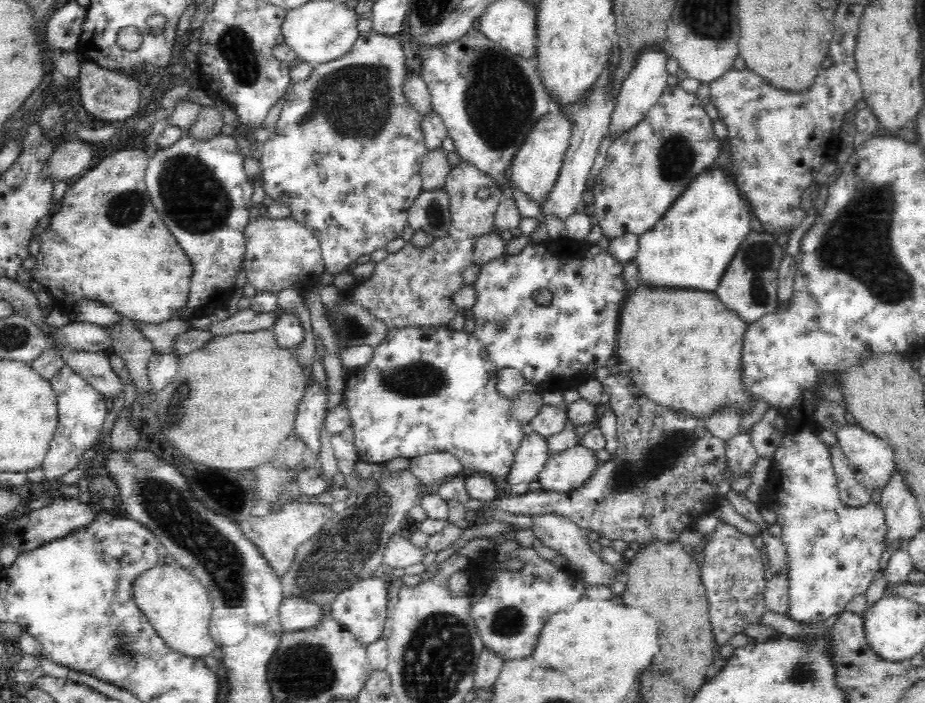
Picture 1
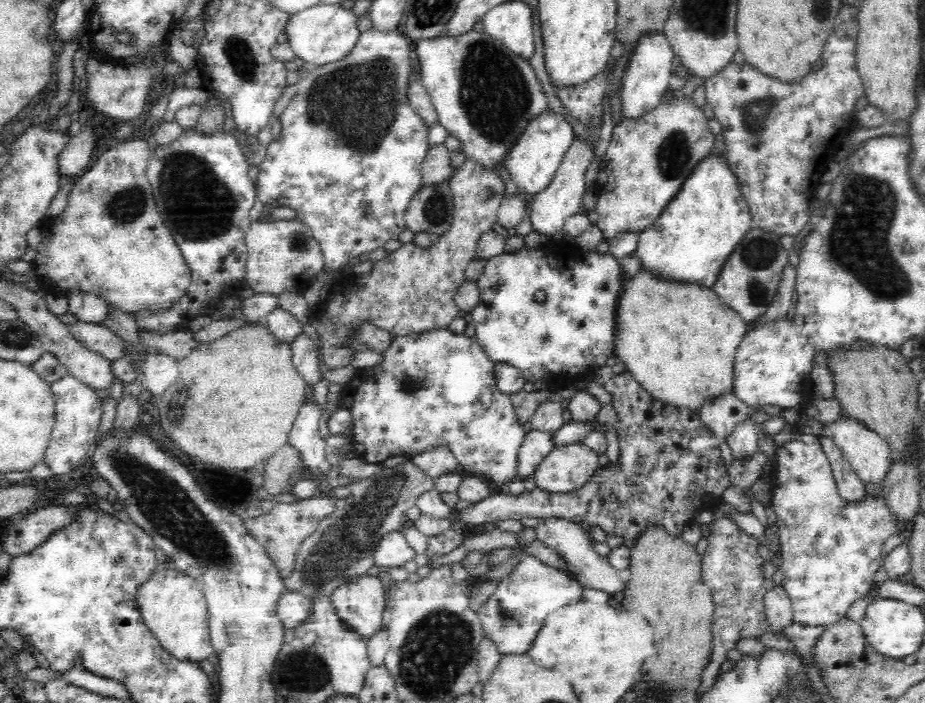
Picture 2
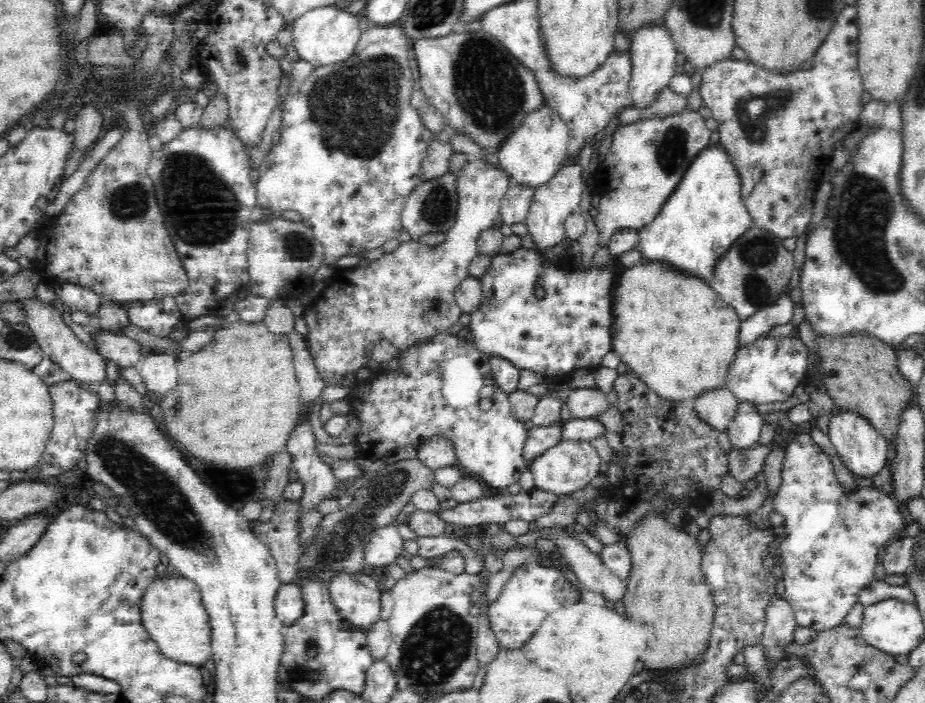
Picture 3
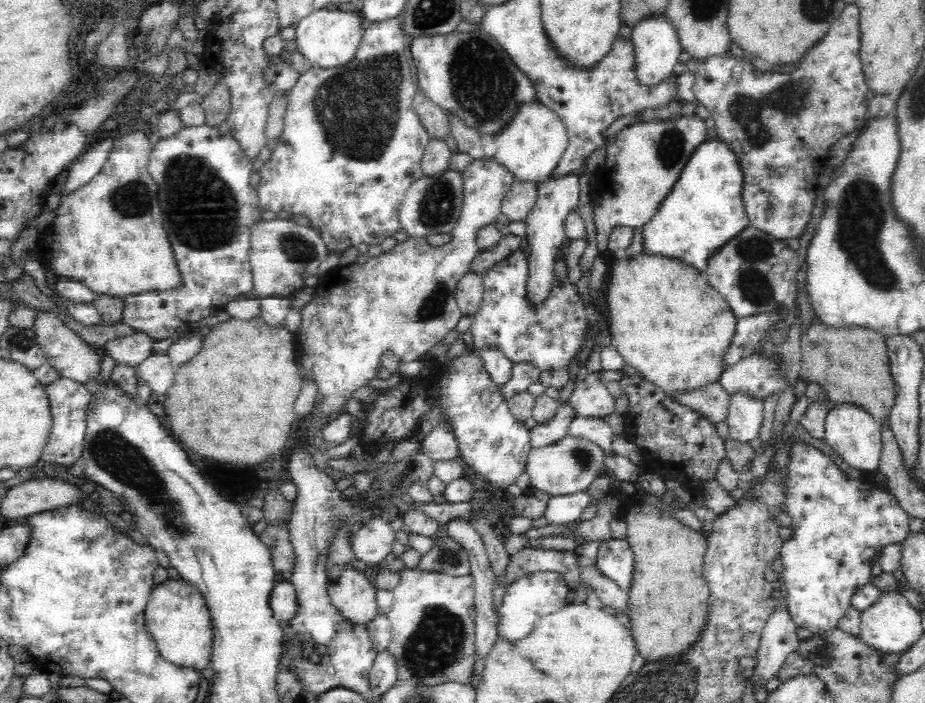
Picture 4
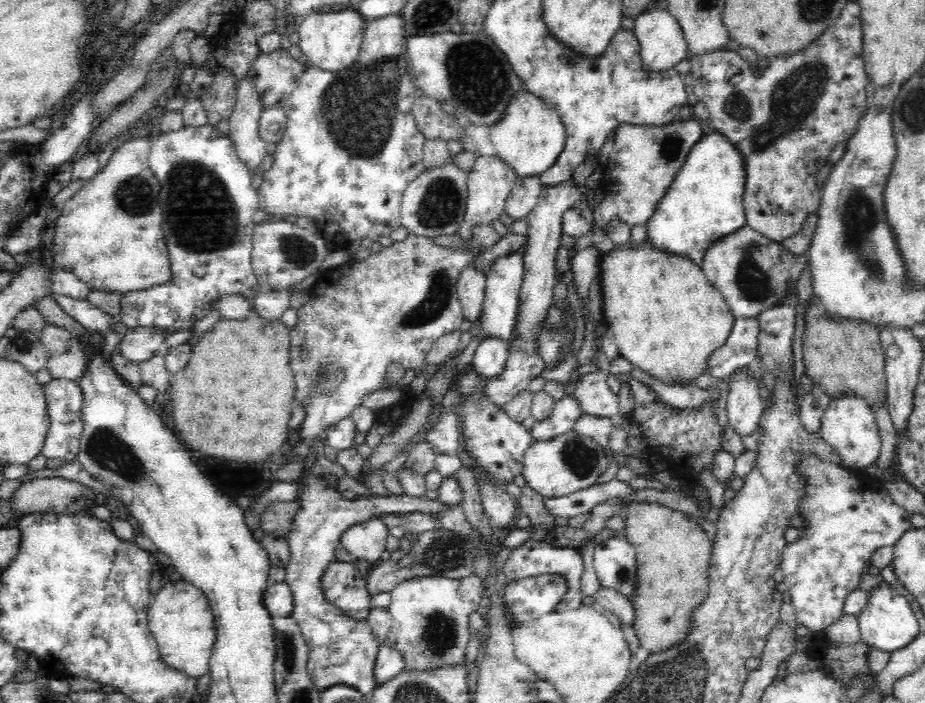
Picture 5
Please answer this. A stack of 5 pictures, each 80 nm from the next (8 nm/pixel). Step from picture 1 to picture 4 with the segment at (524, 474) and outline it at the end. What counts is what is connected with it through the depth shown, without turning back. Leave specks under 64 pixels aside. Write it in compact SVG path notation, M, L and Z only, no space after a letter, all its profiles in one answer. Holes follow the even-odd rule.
M560 402L557 413L548 422L544 422L542 425L537 424L529 430L531 448L542 448L542 446L554 444L556 440L566 436L576 417L576 411L570 402Z

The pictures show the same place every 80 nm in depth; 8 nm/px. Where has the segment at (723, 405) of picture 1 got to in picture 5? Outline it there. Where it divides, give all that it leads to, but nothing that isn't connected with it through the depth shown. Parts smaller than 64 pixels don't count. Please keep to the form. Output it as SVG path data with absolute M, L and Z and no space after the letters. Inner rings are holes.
M629 240L626 244L618 246L608 252L601 252L600 263L598 264L598 270L596 280L599 283L599 290L602 296L603 305L602 318L604 323L610 327L610 331L614 333L614 341L618 345L618 353L620 357L624 357L630 364L636 365L644 372L658 378L658 380L667 382L684 382L684 380L692 380L692 378L698 378L707 372L707 361L710 356L718 351L722 345L726 343L729 338L731 328L735 322L733 314L730 312L729 306L723 297L723 294L719 292L715 286L710 284L708 277L704 274L700 265L696 265L694 261L681 255L670 254L663 252L663 250L654 249L650 244L642 243L633 245Z

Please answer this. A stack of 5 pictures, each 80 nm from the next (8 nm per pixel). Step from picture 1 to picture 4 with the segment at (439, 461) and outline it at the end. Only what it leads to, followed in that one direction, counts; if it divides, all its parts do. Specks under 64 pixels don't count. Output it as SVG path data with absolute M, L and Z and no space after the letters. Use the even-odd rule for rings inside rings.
M450 425L435 426L420 443L423 453L432 461L446 461L458 456L458 441Z

